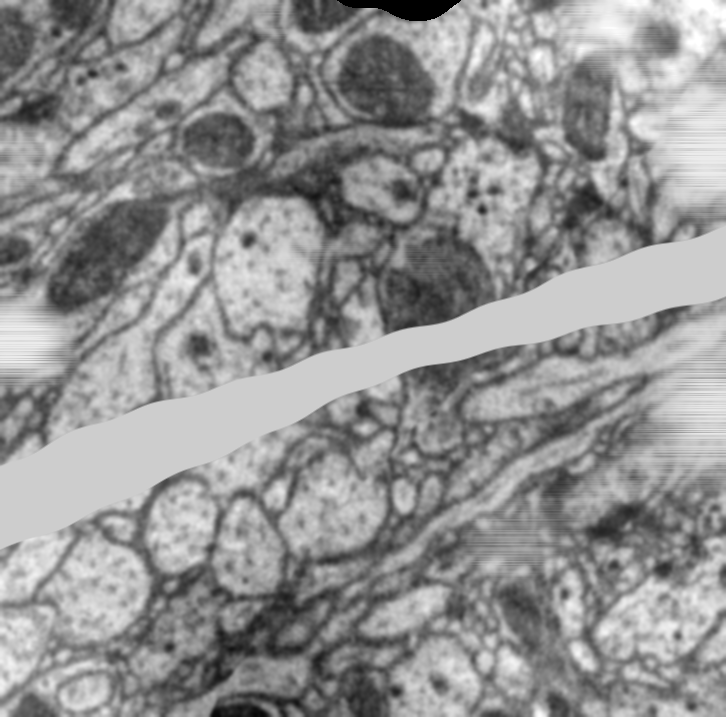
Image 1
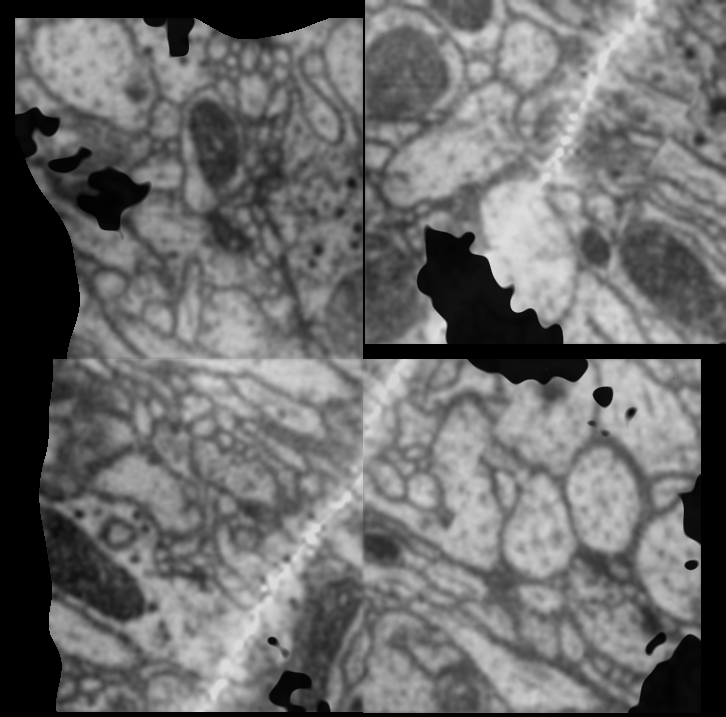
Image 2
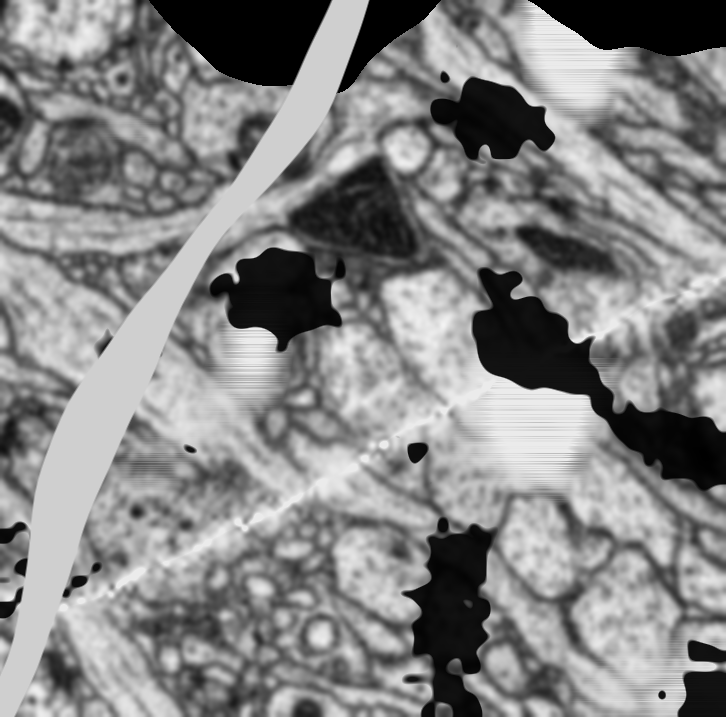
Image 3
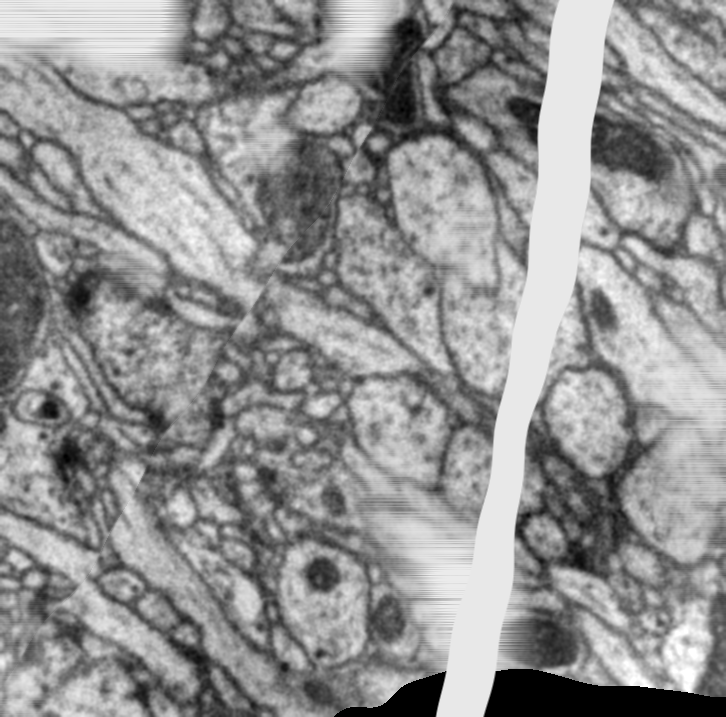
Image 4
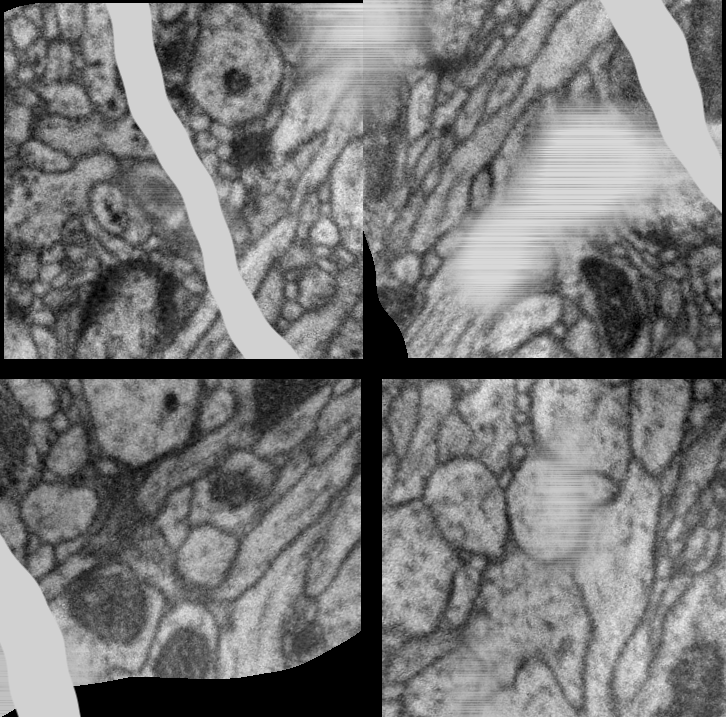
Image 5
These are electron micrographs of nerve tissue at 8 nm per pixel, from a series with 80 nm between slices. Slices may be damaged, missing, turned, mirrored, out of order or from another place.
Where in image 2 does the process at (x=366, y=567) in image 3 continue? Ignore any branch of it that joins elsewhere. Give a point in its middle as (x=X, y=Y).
(x=470, y=459)

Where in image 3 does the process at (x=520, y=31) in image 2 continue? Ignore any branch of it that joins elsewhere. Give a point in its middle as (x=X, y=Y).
(x=406, y=147)

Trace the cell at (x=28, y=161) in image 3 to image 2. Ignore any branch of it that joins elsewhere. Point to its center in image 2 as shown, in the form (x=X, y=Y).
(x=165, y=123)

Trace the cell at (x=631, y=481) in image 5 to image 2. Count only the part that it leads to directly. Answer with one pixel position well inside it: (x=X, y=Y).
(x=646, y=421)

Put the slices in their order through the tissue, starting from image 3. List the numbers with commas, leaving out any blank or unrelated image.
3, 4, 5, 1, 2

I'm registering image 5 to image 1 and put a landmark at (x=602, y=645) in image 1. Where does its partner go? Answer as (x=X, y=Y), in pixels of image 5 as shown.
(x=53, y=179)

